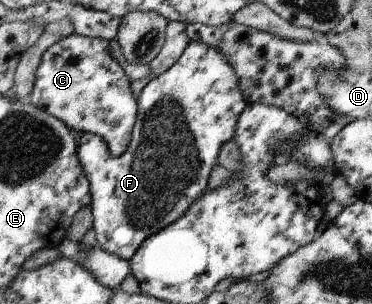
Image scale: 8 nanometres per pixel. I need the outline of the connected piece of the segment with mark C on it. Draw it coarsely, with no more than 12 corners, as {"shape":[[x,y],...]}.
{"shape":[[112,40],[41,54],[34,106],[126,150],[137,120]]}

